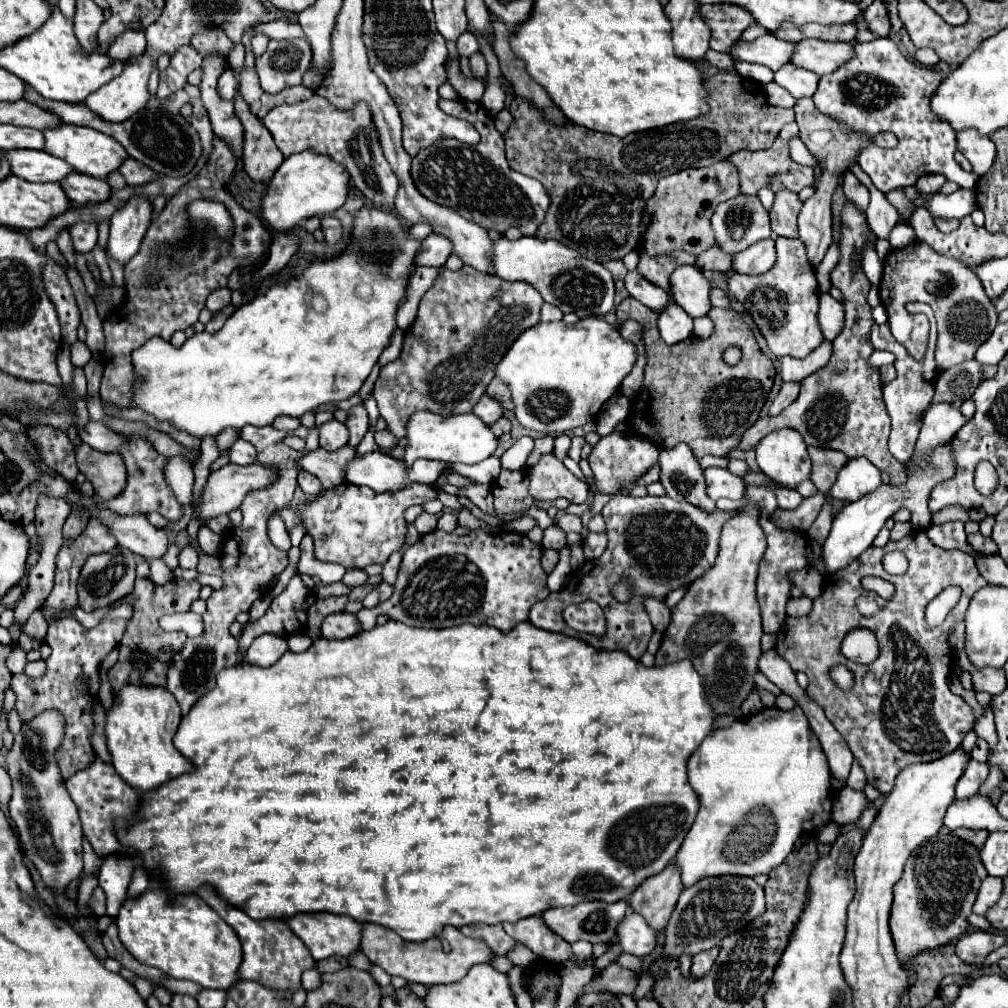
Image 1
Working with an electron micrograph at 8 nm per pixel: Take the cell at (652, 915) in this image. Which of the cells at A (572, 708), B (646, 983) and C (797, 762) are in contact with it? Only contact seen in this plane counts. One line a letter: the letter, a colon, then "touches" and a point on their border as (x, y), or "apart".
A: touches (646, 878)
B: apart
C: touches (679, 873)

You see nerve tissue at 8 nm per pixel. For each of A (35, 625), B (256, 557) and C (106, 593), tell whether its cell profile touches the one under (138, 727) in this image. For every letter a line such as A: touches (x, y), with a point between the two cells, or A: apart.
A: apart
B: touches (174, 696)
C: apart

